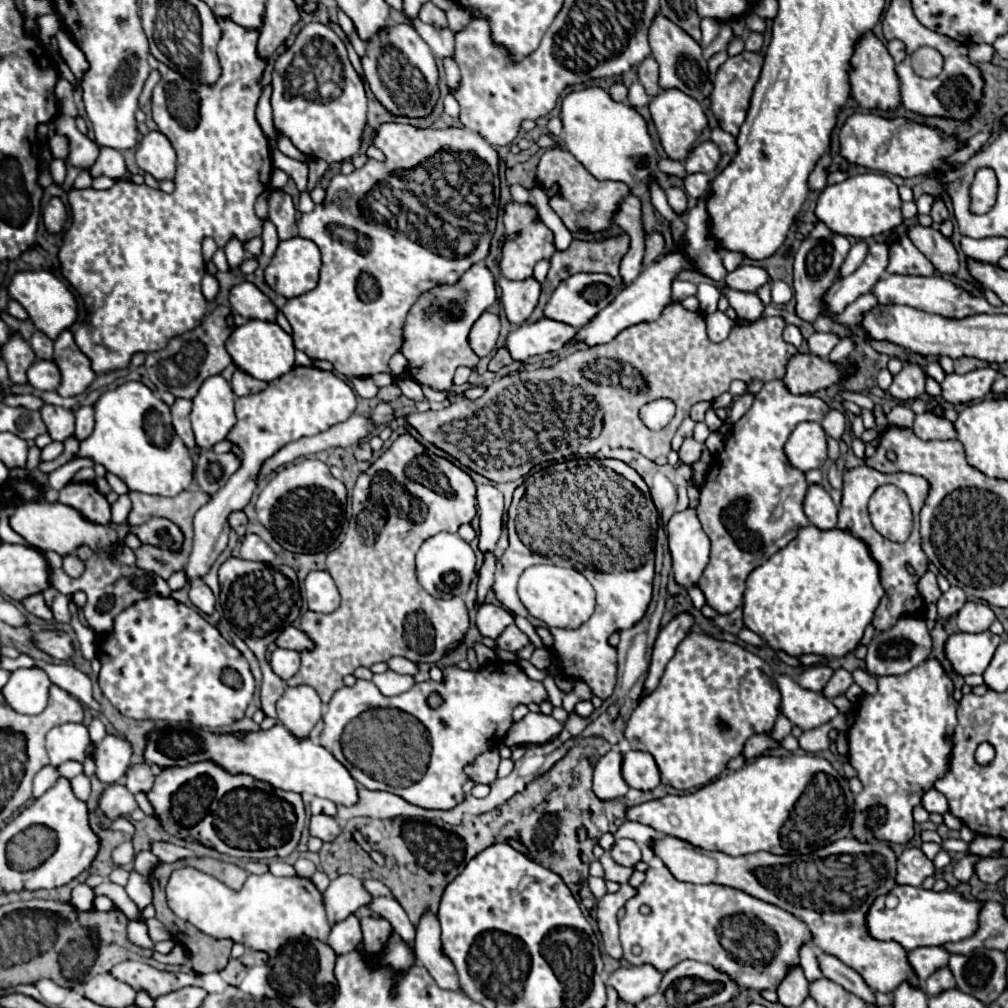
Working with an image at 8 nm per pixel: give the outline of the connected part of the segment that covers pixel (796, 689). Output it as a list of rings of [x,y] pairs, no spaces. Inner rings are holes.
[[[779,675],[777,685],[783,697],[781,713],[803,731],[815,729],[839,715],[839,709],[823,693],[809,693],[787,675]]]

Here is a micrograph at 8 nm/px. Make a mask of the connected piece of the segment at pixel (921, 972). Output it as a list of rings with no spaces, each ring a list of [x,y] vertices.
[[[917,947],[917,949],[913,949],[913,951],[907,953],[907,959],[911,963],[911,969],[913,969],[915,977],[923,985],[923,981],[929,977],[929,973],[933,973],[933,969],[937,969],[937,965],[947,965],[949,951],[947,949]]]

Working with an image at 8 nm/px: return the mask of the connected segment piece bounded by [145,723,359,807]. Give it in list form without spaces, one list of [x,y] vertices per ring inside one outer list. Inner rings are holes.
[[[281,723],[269,731],[249,731],[241,739],[231,733],[211,733],[197,725],[177,725],[165,731],[153,731],[145,751],[147,763],[157,763],[159,767],[169,765],[189,765],[193,761],[211,759],[217,761],[229,773],[247,773],[273,785],[275,789],[309,793],[315,797],[329,799],[337,805],[353,807],[359,803],[359,783],[351,777],[345,765],[341,765],[331,751],[313,743],[309,737],[301,739],[287,731]]]

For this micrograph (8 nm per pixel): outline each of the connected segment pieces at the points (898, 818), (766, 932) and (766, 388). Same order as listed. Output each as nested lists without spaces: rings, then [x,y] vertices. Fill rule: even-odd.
[[[929,657],[925,663],[917,665],[915,669],[911,669],[911,671],[905,673],[905,675],[885,675],[885,677],[879,677],[879,689],[877,689],[877,693],[873,693],[873,695],[865,693],[865,695],[857,701],[855,719],[853,719],[853,723],[851,723],[849,731],[847,731],[847,741],[849,741],[849,763],[853,765],[853,769],[857,771],[859,781],[863,783],[863,791],[855,797],[855,809],[853,809],[853,811],[855,811],[855,819],[857,819],[859,825],[865,829],[861,837],[855,837],[857,841],[863,841],[863,843],[885,841],[885,843],[901,843],[901,845],[903,845],[903,843],[909,843],[909,841],[913,839],[913,835],[915,835],[915,829],[913,829],[913,825],[915,825],[913,807],[921,805],[921,797],[923,797],[929,789],[933,789],[935,781],[939,781],[941,777],[945,777],[945,775],[949,773],[949,767],[951,767],[953,733],[955,733],[955,727],[957,727],[957,705],[959,705],[959,703],[953,699],[953,689],[955,689],[955,685],[953,685],[951,677],[945,673],[943,665],[941,665],[937,659]]]
[[[661,863],[651,865],[645,875],[637,895],[625,903],[625,915],[619,921],[623,957],[631,965],[649,963],[665,973],[679,961],[693,959],[737,977],[741,989],[777,989],[789,965],[799,963],[799,947],[809,941],[809,929],[791,913],[733,887],[677,881]],[[641,905],[651,907],[651,913],[641,915]],[[739,917],[747,917],[753,925],[737,925]],[[636,945],[637,954],[633,954]]]
[[[767,381],[755,395],[749,411],[733,425],[733,431],[725,439],[725,449],[713,455],[707,481],[701,487],[697,511],[705,511],[701,515],[701,525],[711,539],[711,559],[699,579],[699,589],[717,613],[725,615],[735,611],[743,603],[749,573],[765,563],[773,553],[787,547],[789,541],[797,537],[797,531],[809,525],[809,519],[803,513],[807,481],[799,469],[789,465],[783,445],[797,423],[821,423],[827,411],[829,407],[819,397],[791,395],[783,381]],[[739,501],[747,503],[745,511],[751,511],[749,517],[745,517],[745,511],[739,511],[741,517],[737,519],[735,511],[727,511]],[[779,503],[785,513],[771,521]]]

